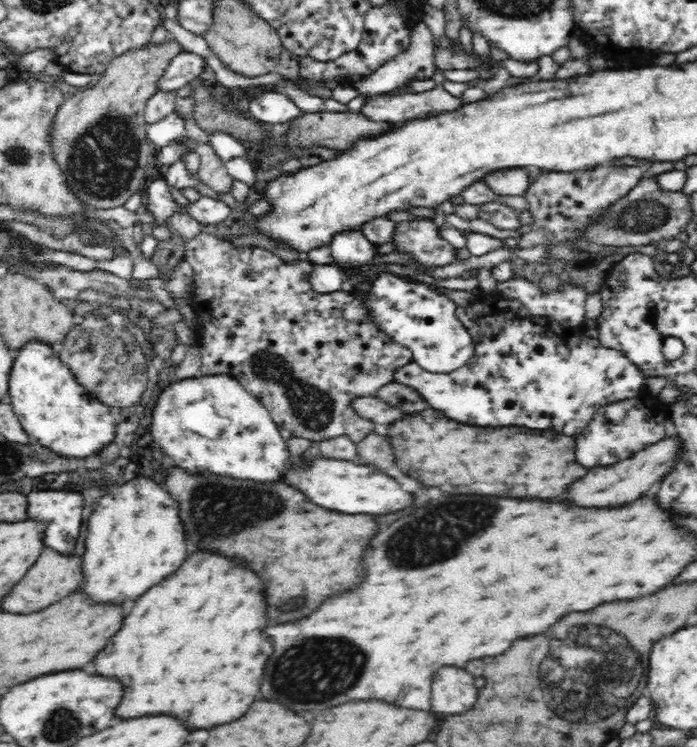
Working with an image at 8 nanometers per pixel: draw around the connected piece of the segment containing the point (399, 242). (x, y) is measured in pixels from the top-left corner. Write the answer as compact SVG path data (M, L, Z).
M430 218L400 221L393 232L396 252L409 253L425 267L444 267L458 259L455 248L439 234L440 228Z

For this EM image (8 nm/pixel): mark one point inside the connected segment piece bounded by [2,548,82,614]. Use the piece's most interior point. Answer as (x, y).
(54, 576)

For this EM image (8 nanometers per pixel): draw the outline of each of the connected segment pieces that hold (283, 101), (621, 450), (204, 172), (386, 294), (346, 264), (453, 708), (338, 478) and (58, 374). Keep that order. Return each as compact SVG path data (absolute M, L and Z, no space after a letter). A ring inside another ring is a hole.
M278 91L256 93L248 105L248 115L266 124L284 124L301 116L298 105L287 94Z
M643 393L638 397L601 406L582 434L576 437L576 460L586 468L609 466L614 462L631 458L634 453L644 450L648 445L674 438L676 432L677 426L671 421L669 405L655 396Z
M198 143L194 152L200 156L197 176L206 186L216 192L231 190L233 178L227 171L225 162L217 155L212 145Z
M382 272L372 282L363 283L356 292L356 299L366 307L366 316L382 333L397 345L402 345L413 354L414 363L425 371L438 374L449 373L470 360L474 352L474 341L469 330L460 322L456 309L458 306L448 296L438 294L436 285L428 286L426 280L410 282L390 272Z
M342 232L342 234L338 234L338 238L333 238L329 247L332 253L333 264L338 265L343 270L346 278L356 276L356 274L364 274L364 272L374 268L372 260L376 256L376 246L372 246L372 242L364 237L362 232Z
M442 668L432 682L432 710L440 714L457 715L470 710L479 697L474 676L460 668Z
M316 458L306 468L292 464L292 468L288 470L288 480L290 478L292 486L296 480L296 488L302 490L314 504L346 514L388 514L414 504L414 496L402 490L402 486L394 478L372 470L370 466L356 466L344 460Z
M27 342L19 350L10 373L7 401L13 406L28 436L36 438L42 446L50 448L52 452L68 458L88 458L98 452L102 444L110 444L116 434L116 421L112 418L110 408L102 403L88 404L80 394L84 398L88 396L74 379L70 369L60 361L56 350L50 350L50 346L44 346L42 342Z

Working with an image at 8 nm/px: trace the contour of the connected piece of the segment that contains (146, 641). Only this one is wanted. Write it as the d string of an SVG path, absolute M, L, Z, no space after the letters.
M196 552L188 556L178 572L142 594L132 612L124 618L122 630L110 638L106 648L98 652L92 662L94 674L118 678L124 686L124 696L118 704L116 716L140 718L166 714L182 720L190 730L210 728L240 718L256 700L262 670L272 654L270 642L262 642L266 638L260 636L266 628L266 604L260 592L262 584L248 568L218 554Z

